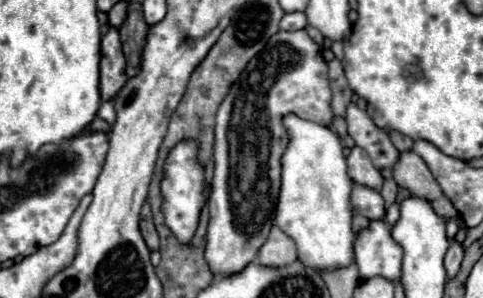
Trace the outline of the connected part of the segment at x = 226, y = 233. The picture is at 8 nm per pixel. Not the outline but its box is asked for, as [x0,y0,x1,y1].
[205,29,335,279]

